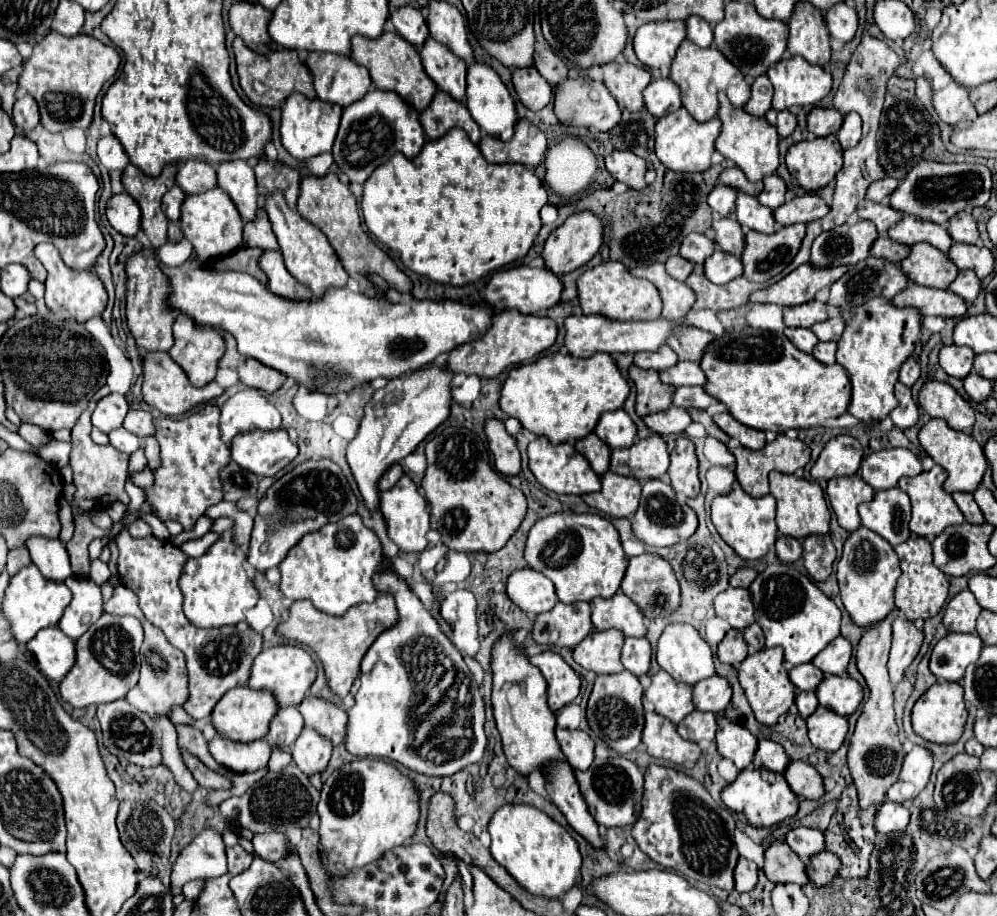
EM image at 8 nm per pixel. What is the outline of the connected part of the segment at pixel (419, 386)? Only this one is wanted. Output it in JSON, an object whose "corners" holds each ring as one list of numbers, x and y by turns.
{"corners":[[444,364,424,366,410,376,390,380,384,388,376,390,372,400,364,408,364,418,356,438,348,444,346,460,364,498,364,506,370,512,380,510,378,480,396,462,402,462,416,446,434,432,450,416,452,406,452,374,444,370]]}

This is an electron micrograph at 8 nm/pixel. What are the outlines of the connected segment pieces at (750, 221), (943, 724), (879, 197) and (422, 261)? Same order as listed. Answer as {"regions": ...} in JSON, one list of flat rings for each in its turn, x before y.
{"regions":[[[738,194,736,200,736,216,744,230,758,230,764,234,772,234,776,230,774,212,768,206,762,206,758,198,748,194]],[[936,682,930,686,912,708,912,728,928,742,936,744,954,744,962,732,968,718,968,710,964,704,964,688,958,682]],[[884,176,884,178,876,180,876,182,872,182,872,186,870,186,870,188,868,188,868,192,866,192,866,198,874,200,874,202,886,202,886,200,888,200,888,196,896,190,896,186,898,186,898,184,900,184,900,180,898,180,898,178]],[[452,128,444,138,426,142,422,152,408,160,394,154,364,182,362,214,368,230,390,250,398,252,404,266,434,282,464,286,524,258,540,232,540,208,548,194,536,172,524,164,490,164,470,142,468,134]]]}

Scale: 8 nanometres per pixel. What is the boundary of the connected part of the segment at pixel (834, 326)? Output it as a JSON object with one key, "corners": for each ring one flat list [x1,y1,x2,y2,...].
{"corners":[[832,316,832,318,828,318,824,322,818,322,816,326,812,326,812,332,822,342,828,342,828,340,838,342,840,336,842,336,842,332,844,332,844,320,840,316]]}

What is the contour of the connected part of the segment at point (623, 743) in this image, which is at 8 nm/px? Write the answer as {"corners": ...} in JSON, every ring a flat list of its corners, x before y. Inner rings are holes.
{"corners":[[622,670,618,674,602,674,596,676,590,700,588,700,588,724,592,732,606,742,618,754,628,754,636,750,642,742,642,728,644,728,644,708,642,708,642,684,638,678]]}

